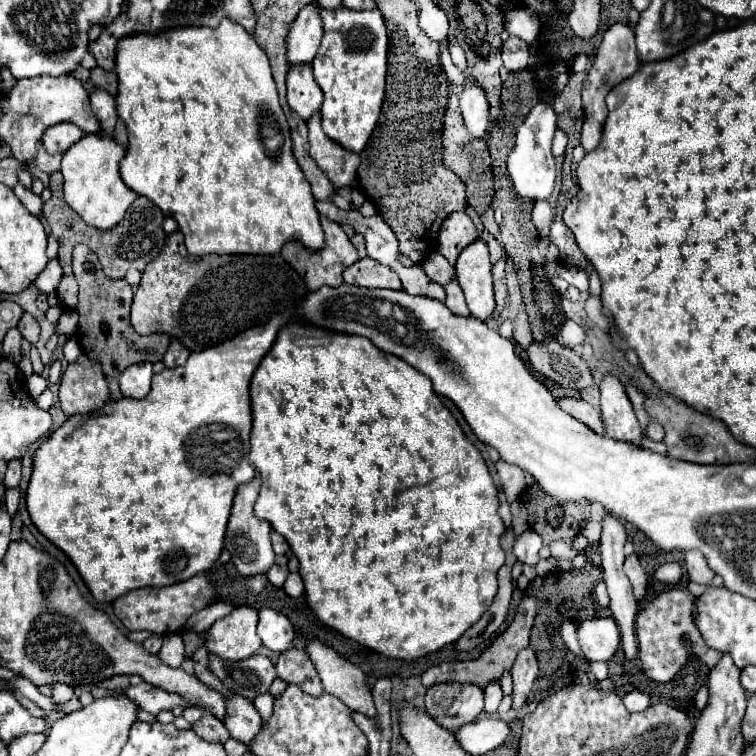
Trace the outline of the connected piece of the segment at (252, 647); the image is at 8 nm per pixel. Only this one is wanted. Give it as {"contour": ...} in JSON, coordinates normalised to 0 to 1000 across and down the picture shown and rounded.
{"contour":[[[315,803],[302,816],[286,821],[278,829],[272,856],[278,864],[296,874],[320,874],[333,869],[347,853],[339,840],[341,808],[333,803]]]}

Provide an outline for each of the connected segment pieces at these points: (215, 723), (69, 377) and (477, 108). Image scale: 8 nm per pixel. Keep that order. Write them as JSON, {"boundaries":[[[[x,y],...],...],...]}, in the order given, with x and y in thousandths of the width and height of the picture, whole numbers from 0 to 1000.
{"boundaries":[[[[270,946],[254,964],[257,964],[257,970],[262,970],[265,975],[270,975],[278,983],[299,983],[304,978],[304,970],[296,962],[296,956],[283,951],[280,946]]],[[[93,480],[82,496],[77,528],[90,552],[130,544],[146,530],[143,504],[116,480]]],[[[627,110],[614,115],[608,126],[608,144],[622,179],[638,181],[643,168],[648,165],[648,136],[638,112]]]]}

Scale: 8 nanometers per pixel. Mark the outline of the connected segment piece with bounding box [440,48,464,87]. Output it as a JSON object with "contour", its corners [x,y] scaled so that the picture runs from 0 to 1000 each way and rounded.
{"contour":[[[585,63],[582,67],[582,86],[587,99],[590,99],[602,115],[608,115],[614,108],[614,99],[599,85],[594,69],[590,63]]]}

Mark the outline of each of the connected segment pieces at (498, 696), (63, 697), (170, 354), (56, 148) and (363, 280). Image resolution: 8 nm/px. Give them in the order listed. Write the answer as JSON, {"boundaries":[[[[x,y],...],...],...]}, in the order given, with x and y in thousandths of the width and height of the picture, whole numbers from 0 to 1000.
{"boundaries":[[[[646,906],[640,914],[640,925],[643,925],[643,943],[656,943],[661,927],[664,927],[664,911],[661,906]]],[[[69,906],[69,919],[65,922],[74,925],[74,930],[69,933],[69,940],[75,942],[77,933],[85,933],[98,922],[98,911],[93,911],[90,906]]],[[[228,448],[225,462],[220,464],[220,472],[217,472],[217,483],[220,483],[222,488],[230,488],[230,485],[235,485],[235,483],[246,480],[246,475],[249,475],[249,472],[251,472],[251,464],[249,464],[238,451]]],[[[77,163],[58,173],[56,192],[63,205],[74,205],[74,202],[87,202],[90,194],[108,181],[111,181],[111,173],[98,163]]],[[[481,340],[476,345],[471,345],[468,351],[463,351],[455,358],[455,374],[463,377],[474,377],[474,380],[511,380],[511,382],[532,382],[526,364],[511,353],[511,351],[500,351],[500,345]]]]}

